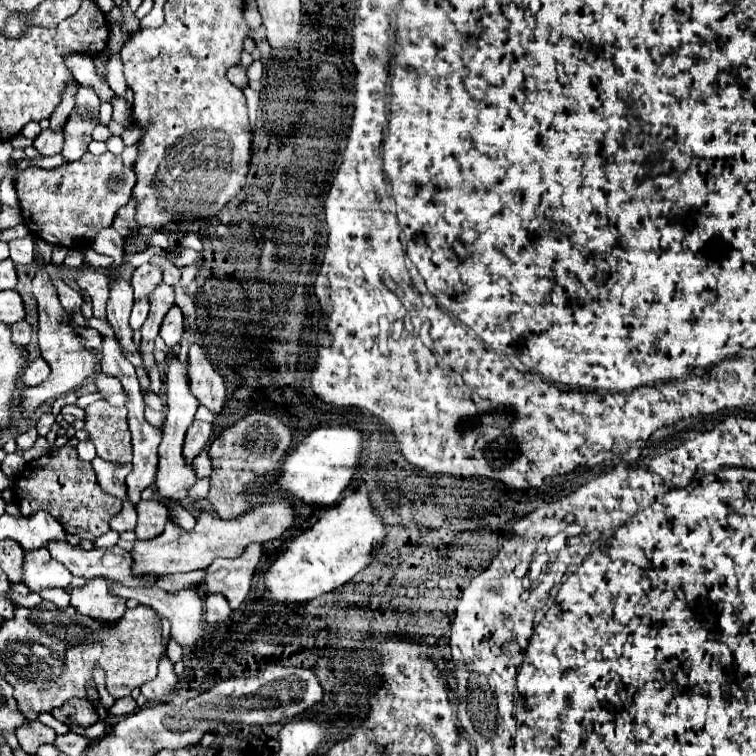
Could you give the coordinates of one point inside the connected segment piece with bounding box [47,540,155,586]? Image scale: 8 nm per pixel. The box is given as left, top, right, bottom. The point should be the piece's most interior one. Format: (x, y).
(109, 563)

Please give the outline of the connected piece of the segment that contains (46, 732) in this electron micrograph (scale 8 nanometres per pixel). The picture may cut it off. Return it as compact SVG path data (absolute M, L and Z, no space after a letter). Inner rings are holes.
M33 720L33 722L27 722L23 726L19 726L19 730L15 732L17 740L19 740L19 746L27 752L27 754L33 754L39 746L43 744L53 744L55 740L55 730L51 730L49 726L41 724L39 720Z

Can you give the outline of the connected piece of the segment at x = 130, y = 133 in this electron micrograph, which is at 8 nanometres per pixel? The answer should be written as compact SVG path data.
M133 124L131 128L127 128L127 130L121 134L121 138L123 138L125 144L137 144L137 140L139 140L141 136L143 136L143 130L141 130L139 124Z

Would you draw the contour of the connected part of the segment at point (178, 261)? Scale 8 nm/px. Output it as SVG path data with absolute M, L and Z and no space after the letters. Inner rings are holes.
M179 247L178 254L173 260L173 265L183 268L192 264L192 262L199 263L200 259L202 259L201 253L190 248Z

